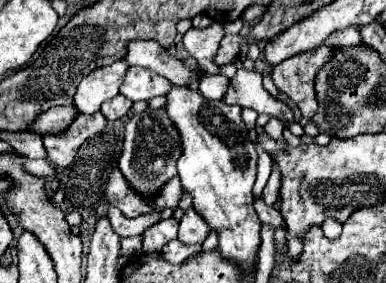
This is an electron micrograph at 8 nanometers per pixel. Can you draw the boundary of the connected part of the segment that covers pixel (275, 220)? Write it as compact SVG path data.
M256 199L254 201L254 209L256 209L256 213L258 213L258 217L260 217L262 223L270 223L272 227L280 227L282 215L274 207L268 207L262 199Z

